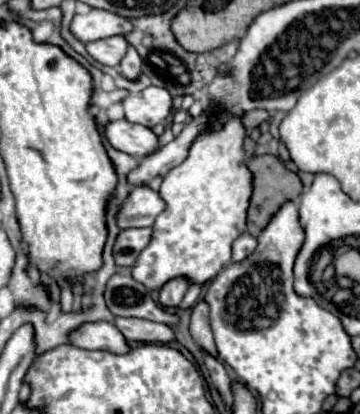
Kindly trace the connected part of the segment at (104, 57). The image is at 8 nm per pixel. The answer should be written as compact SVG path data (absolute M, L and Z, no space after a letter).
M112 36L112 38L104 38L104 40L94 40L86 44L86 52L100 64L104 66L112 66L116 68L122 60L122 56L126 54L126 46L128 42L122 36Z

